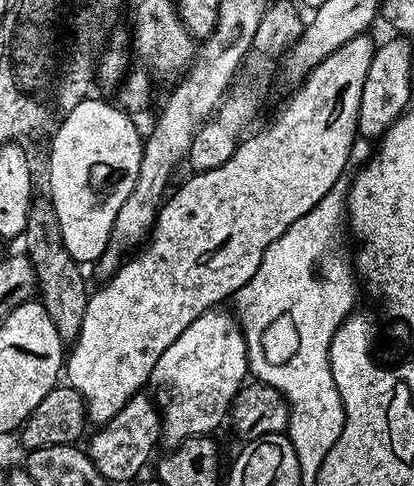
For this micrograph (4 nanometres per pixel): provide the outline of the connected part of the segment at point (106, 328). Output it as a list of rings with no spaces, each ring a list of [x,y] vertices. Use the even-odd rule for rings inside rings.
[[[362,32],[323,58],[297,85],[300,87],[289,96],[276,122],[257,134],[249,133],[222,168],[193,173],[193,178],[186,179],[176,191],[173,189],[160,207],[146,245],[136,252],[141,254],[133,253],[103,283],[104,287],[89,297],[82,328],[66,354],[66,382],[83,396],[89,423],[103,424],[118,416],[124,405],[141,393],[144,385],[149,385],[158,356],[162,356],[198,316],[217,309],[227,298],[229,301],[236,295],[250,276],[258,272],[266,248],[270,248],[294,220],[306,216],[306,212],[345,177],[344,169],[352,158],[352,145],[358,142],[356,121],[358,104],[362,104],[362,84],[366,84],[370,60],[376,55],[377,43],[372,42],[370,35]]]

